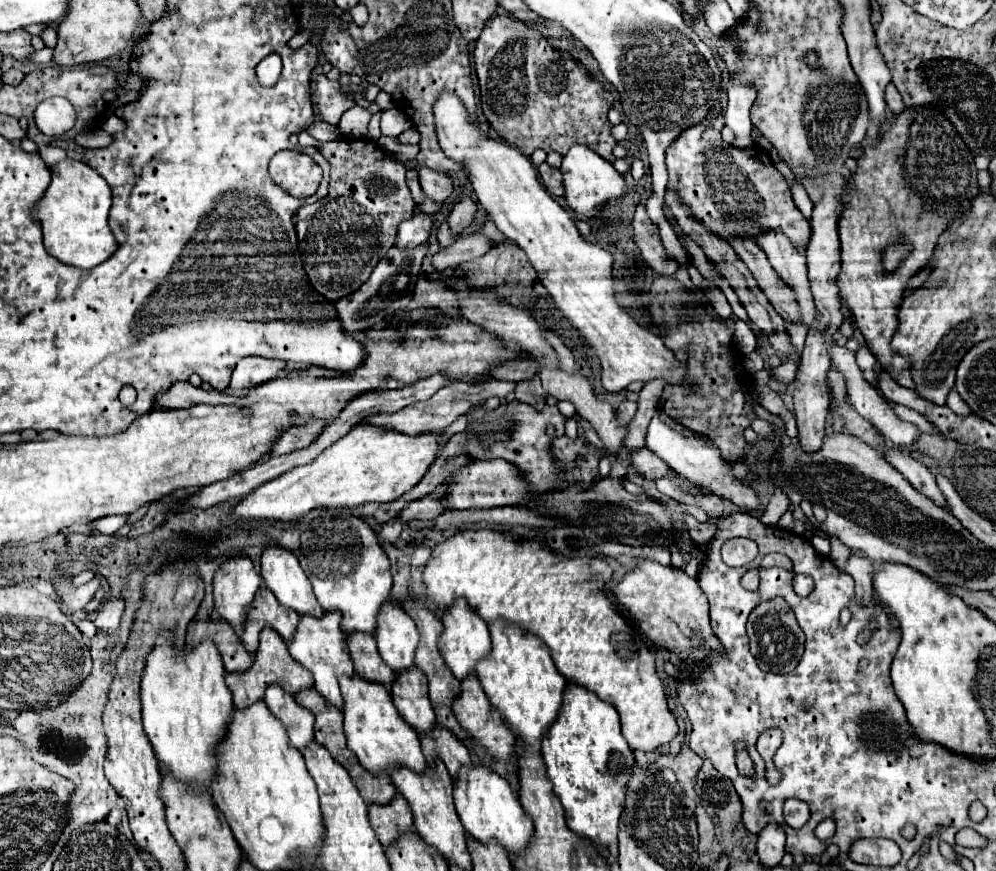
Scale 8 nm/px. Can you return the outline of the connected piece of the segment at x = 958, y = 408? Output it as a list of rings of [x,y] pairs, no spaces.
[[[952,390],[950,392],[950,398],[948,398],[948,402],[946,402],[956,414],[962,414],[962,416],[966,416],[966,414],[970,414],[970,408],[962,402],[962,398],[958,396],[958,392],[956,390]]]

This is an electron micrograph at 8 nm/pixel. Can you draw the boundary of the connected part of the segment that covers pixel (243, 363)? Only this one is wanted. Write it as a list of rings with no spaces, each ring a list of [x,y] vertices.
[[[242,358],[232,374],[230,386],[224,390],[228,394],[246,394],[250,388],[276,378],[288,364],[282,360],[268,360],[268,358]]]

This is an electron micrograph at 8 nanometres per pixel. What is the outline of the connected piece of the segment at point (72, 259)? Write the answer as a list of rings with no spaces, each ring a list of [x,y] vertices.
[[[64,158],[52,166],[52,182],[32,208],[32,216],[42,228],[46,250],[54,258],[76,268],[94,268],[118,248],[108,226],[110,204],[112,194],[106,180],[88,164]]]

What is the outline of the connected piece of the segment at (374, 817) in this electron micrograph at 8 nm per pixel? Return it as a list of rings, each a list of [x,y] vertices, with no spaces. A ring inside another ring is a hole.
[[[396,794],[396,798],[388,804],[370,804],[368,818],[384,848],[390,846],[400,834],[414,828],[410,806],[400,794]]]

